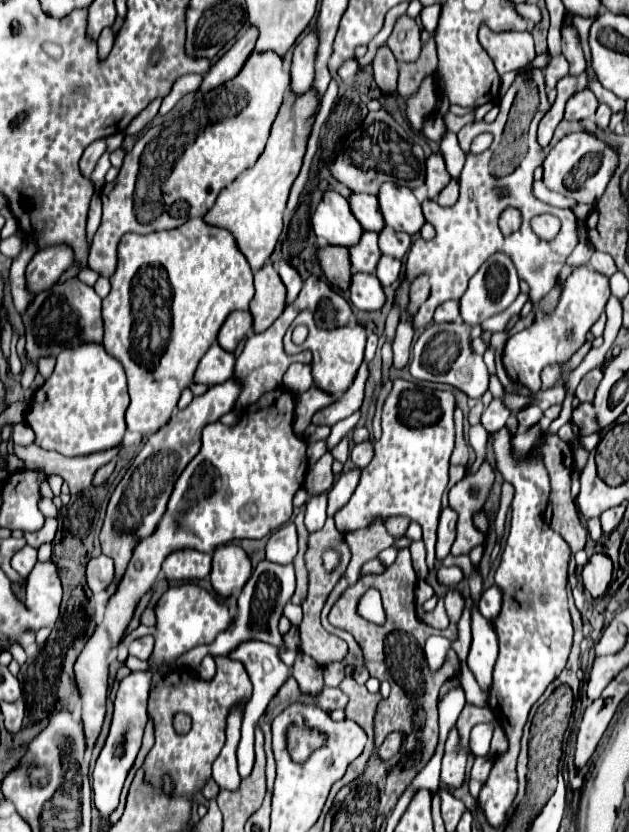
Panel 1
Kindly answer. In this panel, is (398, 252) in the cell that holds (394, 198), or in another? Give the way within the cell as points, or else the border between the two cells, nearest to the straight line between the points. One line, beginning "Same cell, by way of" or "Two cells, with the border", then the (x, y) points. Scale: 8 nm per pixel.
Two cells, with the border (384, 226), (391, 226), (394, 230), (399, 230), (408, 233), (411, 236)

